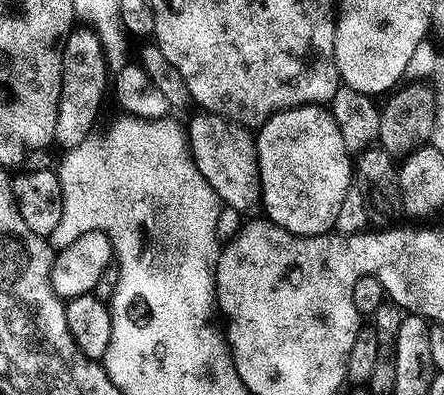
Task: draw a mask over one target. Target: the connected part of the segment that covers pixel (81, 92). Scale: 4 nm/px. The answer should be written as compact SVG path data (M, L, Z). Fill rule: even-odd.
M81 25L76 29L69 32L65 36L61 46L61 88L59 89L59 109L57 110L57 116L55 117L55 133L53 134L56 146L61 146L61 149L68 149L71 147L78 147L84 139L88 139L90 135L94 134L95 128L93 127L97 123L97 114L101 111L101 102L105 99L105 86L110 86L111 83L111 68L108 63L105 62L105 50L103 49L101 42L99 41L97 34L92 29Z

